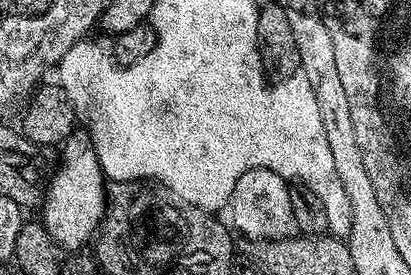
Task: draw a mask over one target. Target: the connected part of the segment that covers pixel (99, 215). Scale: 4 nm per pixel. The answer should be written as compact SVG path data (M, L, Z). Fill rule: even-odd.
M75 144L64 154L42 199L43 202L45 196L41 223L58 247L67 252L84 249L81 247L100 229L108 205L107 181L98 162L97 153L94 149L87 148Z

